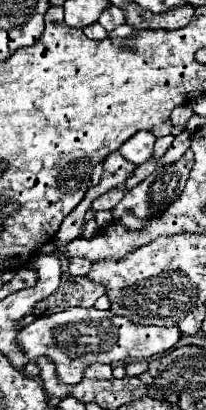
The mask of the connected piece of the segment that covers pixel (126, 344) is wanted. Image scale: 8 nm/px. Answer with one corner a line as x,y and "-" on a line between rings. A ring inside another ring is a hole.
70,307
58,311
50,317
38,317
24,329
20,329
16,341
22,347
28,365
24,369
26,377
34,377
34,361
40,355
48,355
56,363
58,377
62,383
78,383
84,375
84,369
92,363
118,363
124,359
148,359
152,355
160,355
178,341
178,327
154,327
154,325
134,325
126,317
112,315
110,309
100,311
96,307

